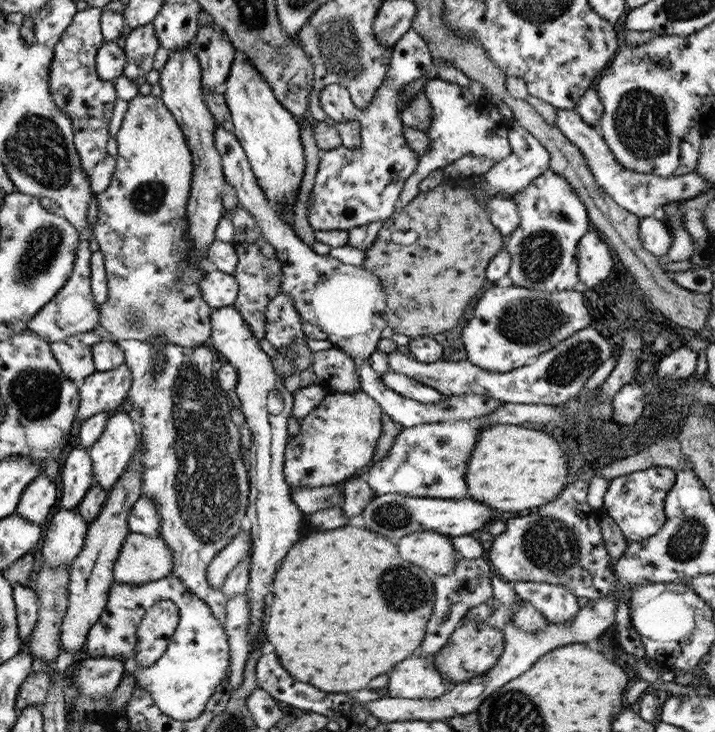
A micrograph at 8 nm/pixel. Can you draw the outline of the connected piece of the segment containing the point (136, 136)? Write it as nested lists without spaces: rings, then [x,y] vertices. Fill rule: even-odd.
[[[138,94],[128,102],[125,119],[115,139],[118,149],[116,168],[110,185],[95,195],[98,210],[93,230],[99,251],[104,256],[108,300],[99,306],[100,325],[97,328],[50,344],[64,376],[77,384],[97,371],[91,355],[93,347],[101,341],[138,340],[149,343],[163,337],[168,344],[197,348],[212,335],[212,309],[204,301],[201,291],[201,283],[207,273],[184,259],[192,248],[192,243],[182,241],[182,233],[188,226],[186,206],[193,172],[192,154],[186,138],[160,96]]]

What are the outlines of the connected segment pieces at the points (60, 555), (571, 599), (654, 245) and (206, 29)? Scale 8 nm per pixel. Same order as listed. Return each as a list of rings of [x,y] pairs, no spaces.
[[[78,507],[58,509],[48,522],[42,542],[42,564],[52,568],[69,567],[82,551],[88,522],[80,516]]]
[[[544,581],[516,583],[514,588],[521,600],[530,601],[546,616],[548,623],[566,623],[578,613],[578,597],[570,589]]]
[[[657,215],[644,217],[639,222],[639,237],[644,249],[659,258],[665,257],[672,244],[672,229]]]
[[[214,23],[200,27],[190,50],[198,56],[201,71],[202,90],[221,91],[230,75],[236,50],[234,45],[222,38]]]

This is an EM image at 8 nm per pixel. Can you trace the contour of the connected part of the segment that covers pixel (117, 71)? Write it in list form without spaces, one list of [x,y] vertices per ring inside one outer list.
[[[106,42],[98,48],[96,69],[102,80],[113,81],[125,76],[126,55],[121,42]]]

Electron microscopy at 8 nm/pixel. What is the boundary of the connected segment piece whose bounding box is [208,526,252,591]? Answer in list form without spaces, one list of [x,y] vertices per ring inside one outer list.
[[[247,526],[243,527],[239,533],[228,543],[217,557],[208,565],[208,584],[214,590],[222,591],[222,584],[226,576],[244,557],[247,556],[251,546],[250,530]]]

